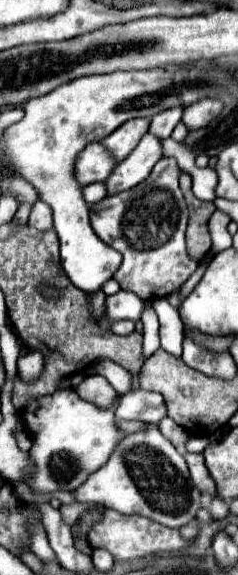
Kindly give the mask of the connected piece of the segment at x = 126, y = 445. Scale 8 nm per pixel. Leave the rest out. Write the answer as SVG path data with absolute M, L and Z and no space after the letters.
M148 423L144 429L128 433L114 449L112 457L84 485L70 491L78 503L100 503L108 509L142 515L166 527L190 523L202 507L202 493L192 487L188 465L176 447L160 433L158 425Z

